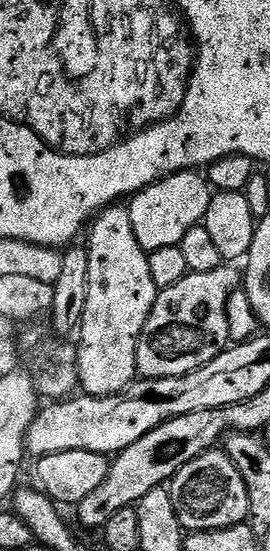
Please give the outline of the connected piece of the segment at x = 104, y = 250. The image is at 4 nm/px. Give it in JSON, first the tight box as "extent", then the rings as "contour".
{"extent":[76,205,160,397],"contour":[[[111,205],[98,212],[89,224],[89,235],[90,240],[84,243],[88,253],[88,301],[84,305],[82,325],[76,332],[78,382],[85,394],[108,397],[122,394],[135,382],[138,375],[138,342],[152,313],[152,305],[156,305],[160,289],[156,281],[152,281],[148,252],[140,245],[140,241],[136,241],[129,206]]]}

